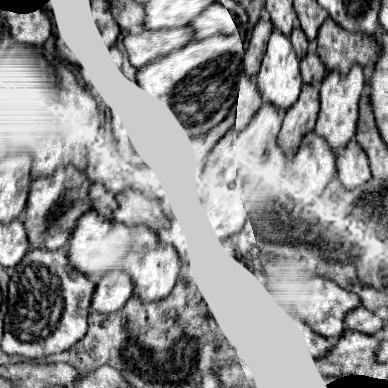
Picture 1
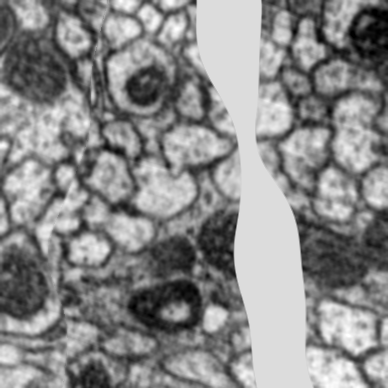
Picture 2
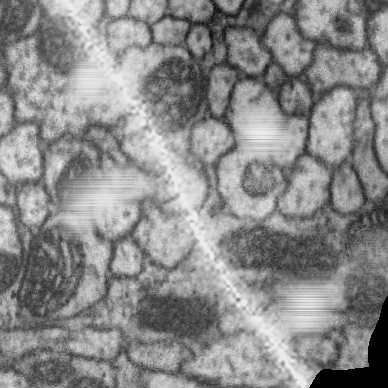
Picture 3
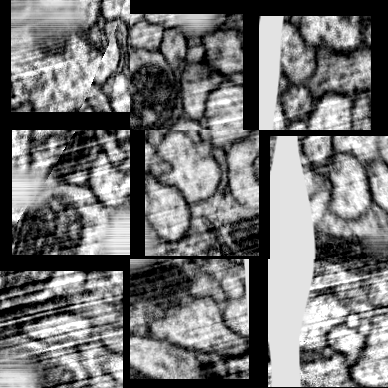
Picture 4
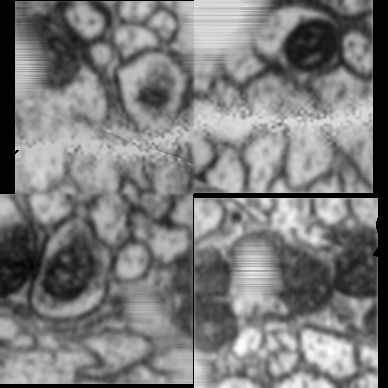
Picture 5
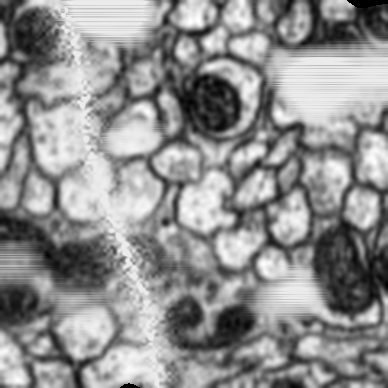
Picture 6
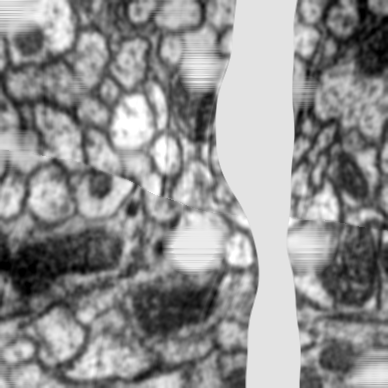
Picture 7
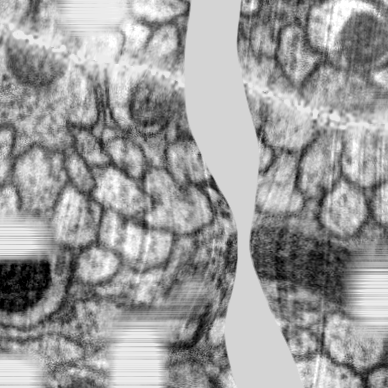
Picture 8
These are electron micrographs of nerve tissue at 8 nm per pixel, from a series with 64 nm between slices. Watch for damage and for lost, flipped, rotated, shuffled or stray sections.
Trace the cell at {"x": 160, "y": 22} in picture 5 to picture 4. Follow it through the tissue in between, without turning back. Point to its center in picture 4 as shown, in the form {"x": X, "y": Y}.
{"x": 143, "y": 34}

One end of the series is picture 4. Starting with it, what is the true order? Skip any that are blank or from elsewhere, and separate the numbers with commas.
4, 3, 7, 1, 6, 8, 2, 5

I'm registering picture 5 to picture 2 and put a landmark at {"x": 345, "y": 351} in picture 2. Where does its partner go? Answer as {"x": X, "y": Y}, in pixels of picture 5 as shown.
{"x": 321, "y": 375}

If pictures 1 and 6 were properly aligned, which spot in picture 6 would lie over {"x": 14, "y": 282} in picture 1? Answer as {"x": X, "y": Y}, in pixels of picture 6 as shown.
{"x": 359, "y": 246}

